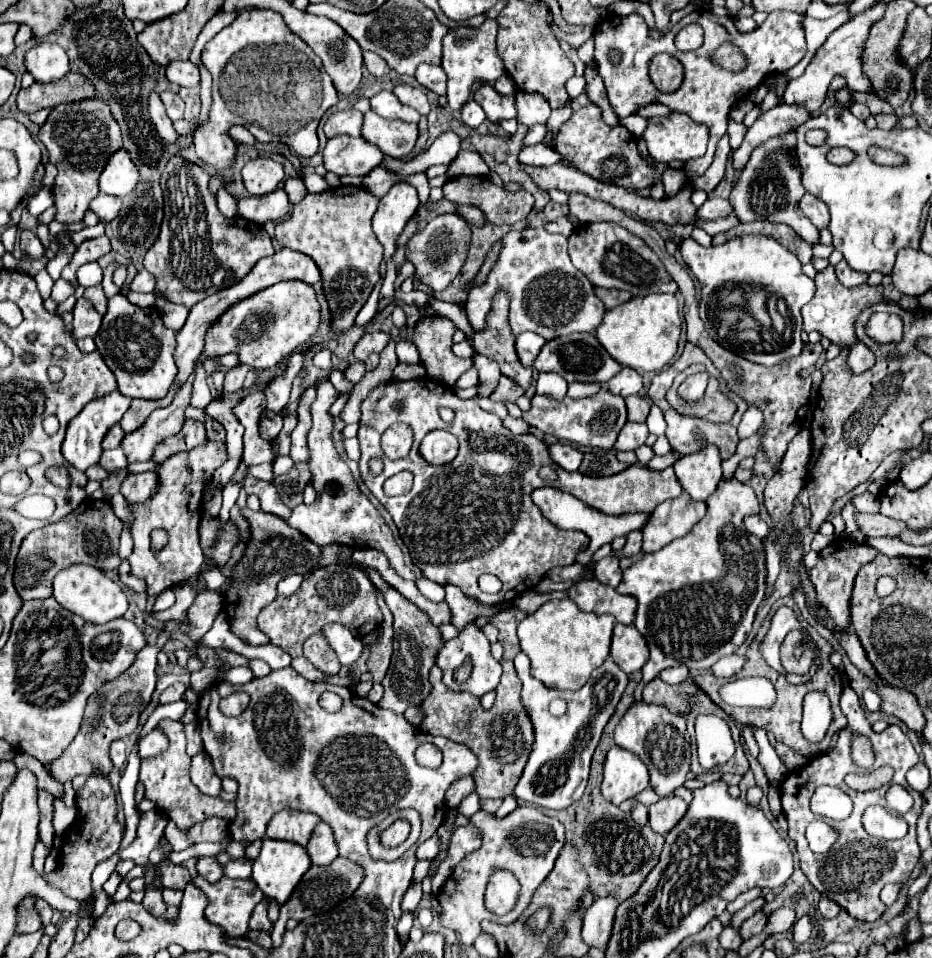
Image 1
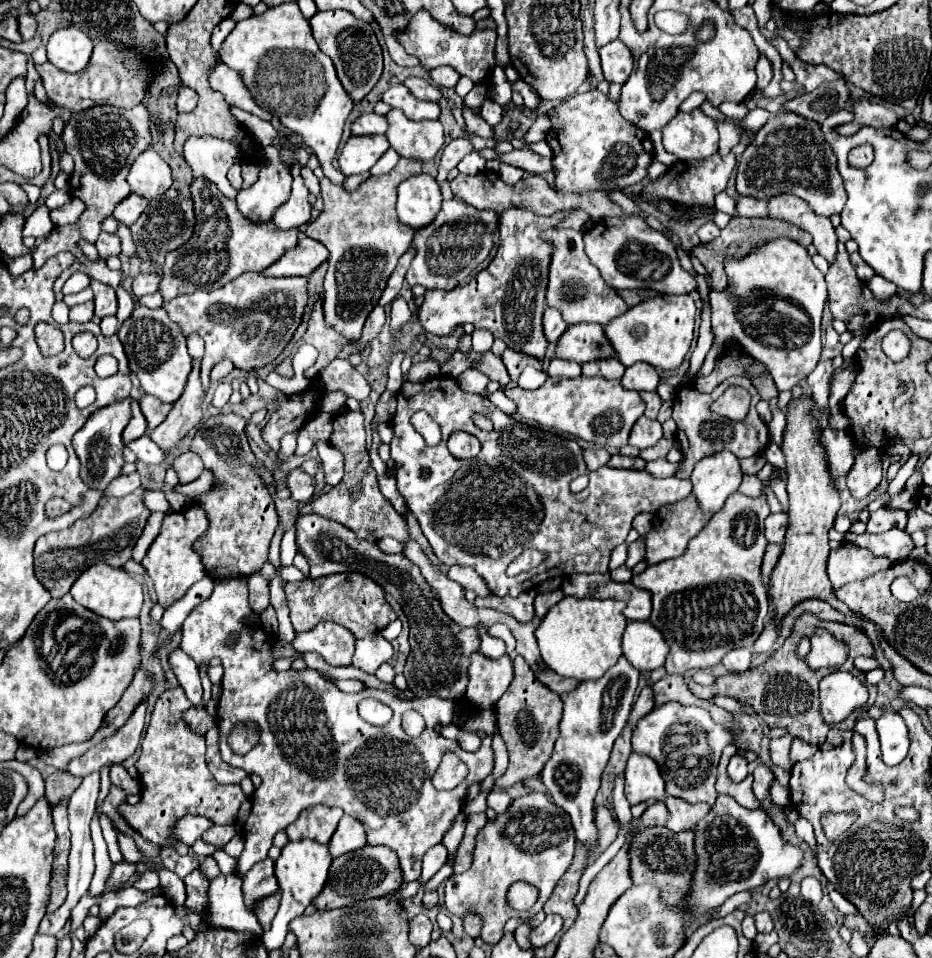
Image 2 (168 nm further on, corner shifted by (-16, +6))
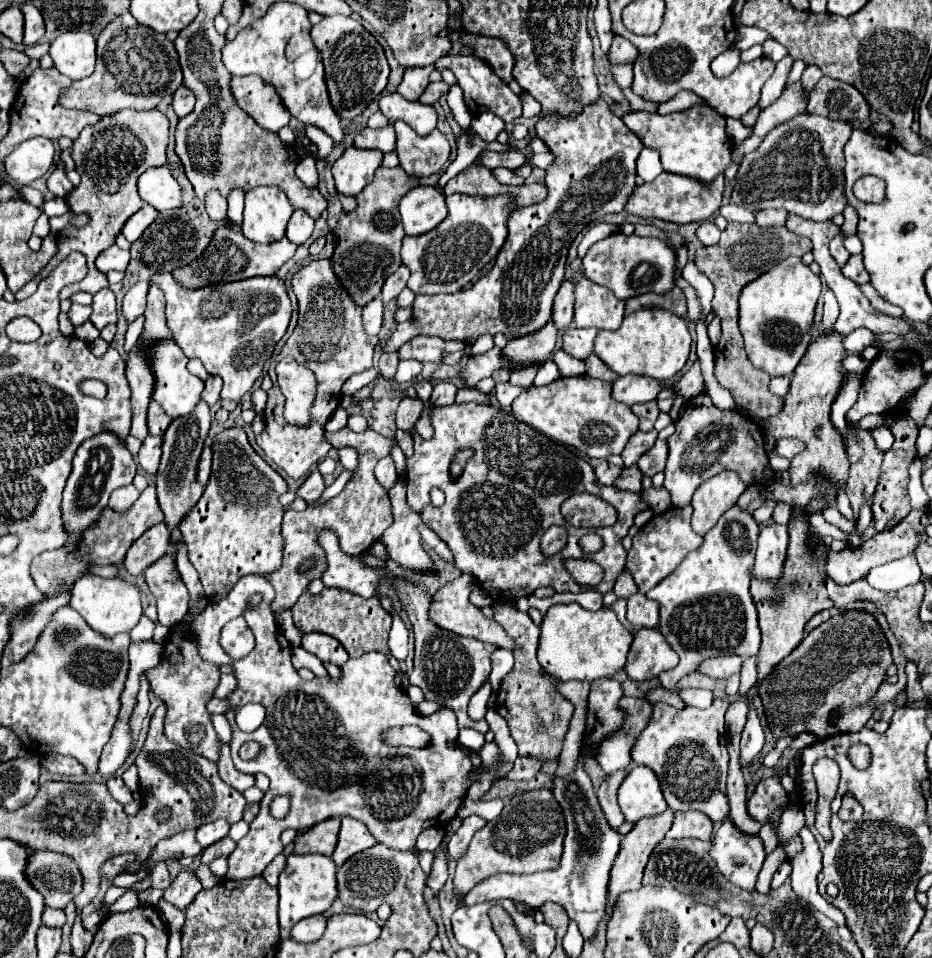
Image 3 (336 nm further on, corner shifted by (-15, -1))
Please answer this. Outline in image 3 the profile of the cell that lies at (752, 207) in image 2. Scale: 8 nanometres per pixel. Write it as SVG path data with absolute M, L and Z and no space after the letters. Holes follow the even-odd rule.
M759 210L755 212L755 224L759 226L783 226L787 210Z

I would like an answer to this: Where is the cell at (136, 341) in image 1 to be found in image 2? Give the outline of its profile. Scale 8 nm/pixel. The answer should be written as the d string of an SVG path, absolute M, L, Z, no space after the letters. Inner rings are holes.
M136 305L132 317L122 323L118 337L128 355L130 369L138 375L142 389L164 403L176 403L192 371L192 357L186 349L184 335L176 329L176 325L172 325L168 313L164 313L162 307L148 309Z

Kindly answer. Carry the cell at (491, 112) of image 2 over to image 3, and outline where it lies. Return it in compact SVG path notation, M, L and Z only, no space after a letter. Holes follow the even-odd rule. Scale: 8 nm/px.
M481 112L479 116L473 116L471 126L475 128L475 132L485 140L491 142L497 138L497 134L505 128L505 122L501 118L497 118L493 112Z

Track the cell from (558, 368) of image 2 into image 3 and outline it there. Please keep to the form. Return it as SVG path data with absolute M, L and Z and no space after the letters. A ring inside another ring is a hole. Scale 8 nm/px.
M563 350L553 354L553 362L557 364L561 376L583 376L585 374L585 362L565 354Z

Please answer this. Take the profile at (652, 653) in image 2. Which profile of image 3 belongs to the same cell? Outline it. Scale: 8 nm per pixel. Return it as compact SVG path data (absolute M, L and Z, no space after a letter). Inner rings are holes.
M641 628L633 632L633 644L623 670L631 680L643 682L649 678L657 678L665 670L675 668L677 662L679 656L665 642L659 630Z

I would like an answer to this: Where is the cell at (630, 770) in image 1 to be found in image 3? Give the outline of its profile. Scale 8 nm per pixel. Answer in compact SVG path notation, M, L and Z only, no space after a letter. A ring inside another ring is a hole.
M631 768L619 788L619 806L625 814L625 820L633 824L643 816L657 816L667 810L659 780L651 772L651 768Z

